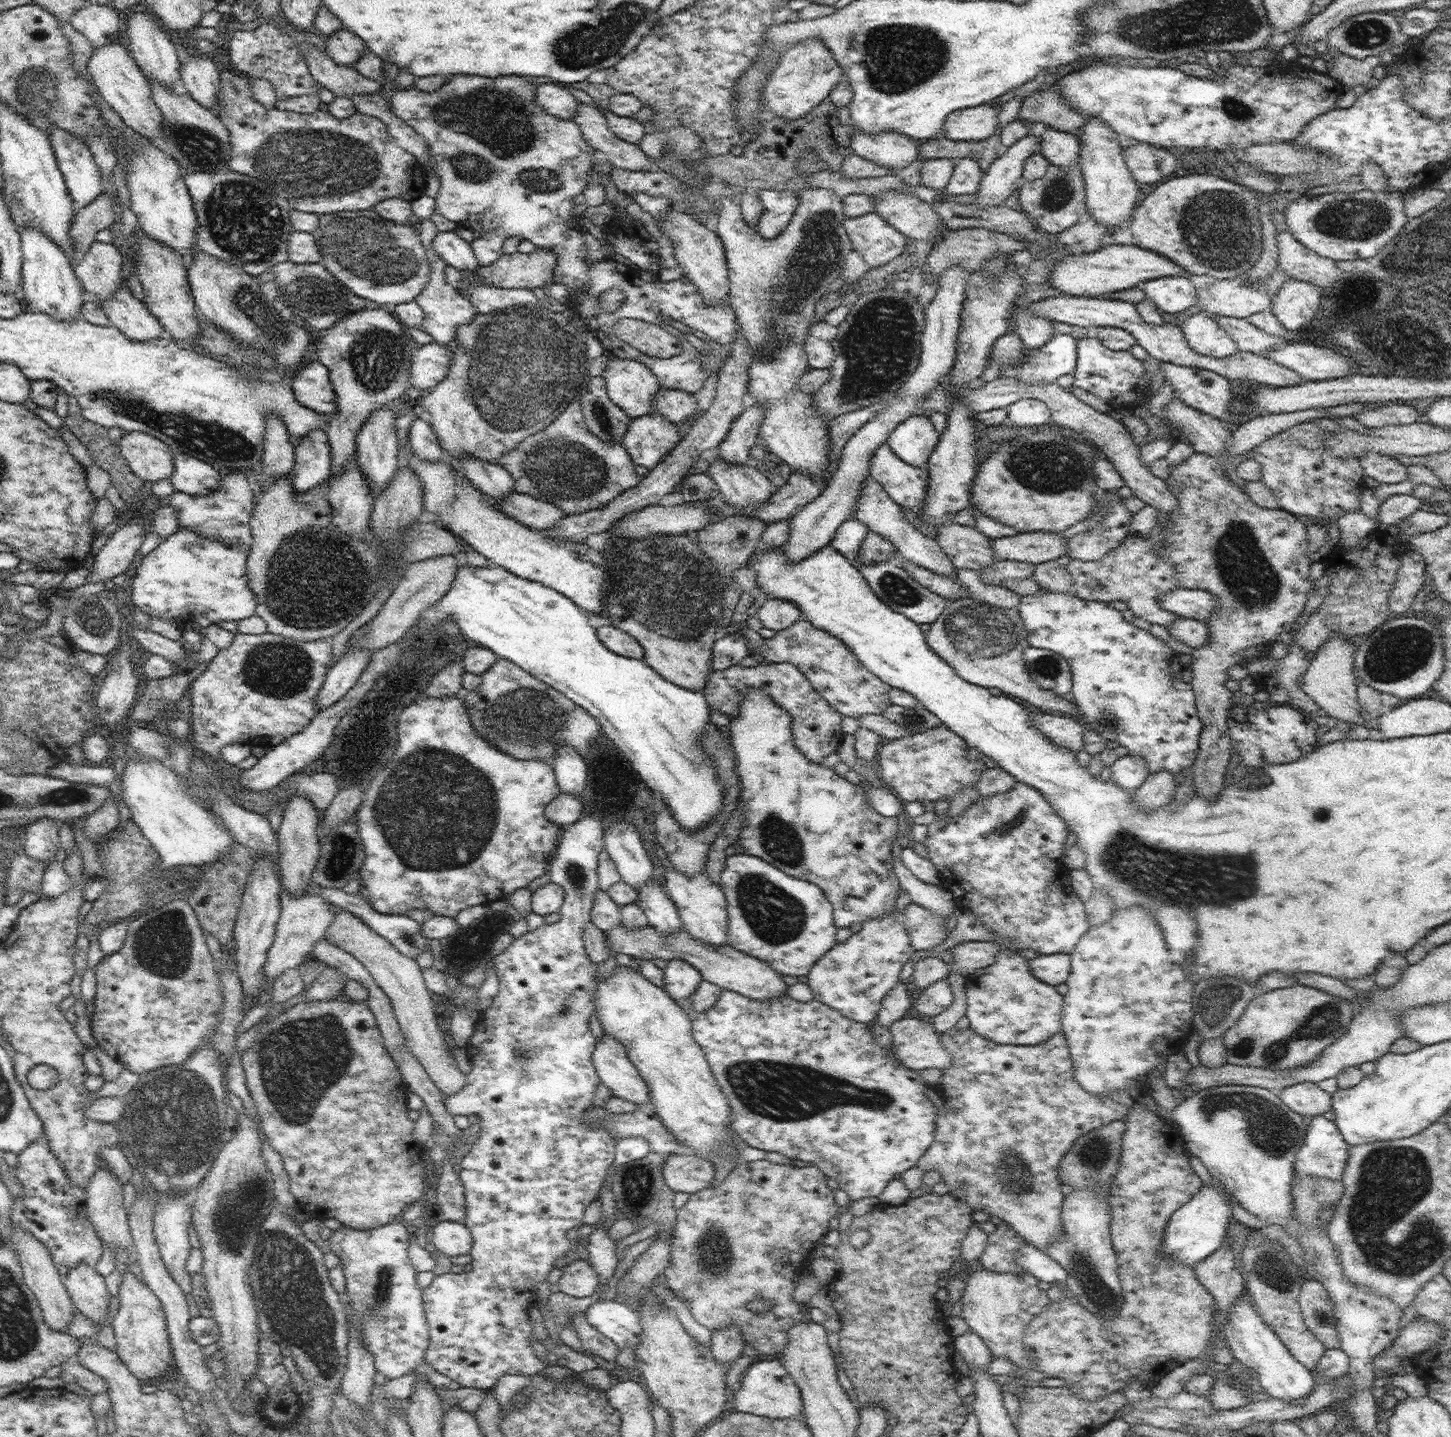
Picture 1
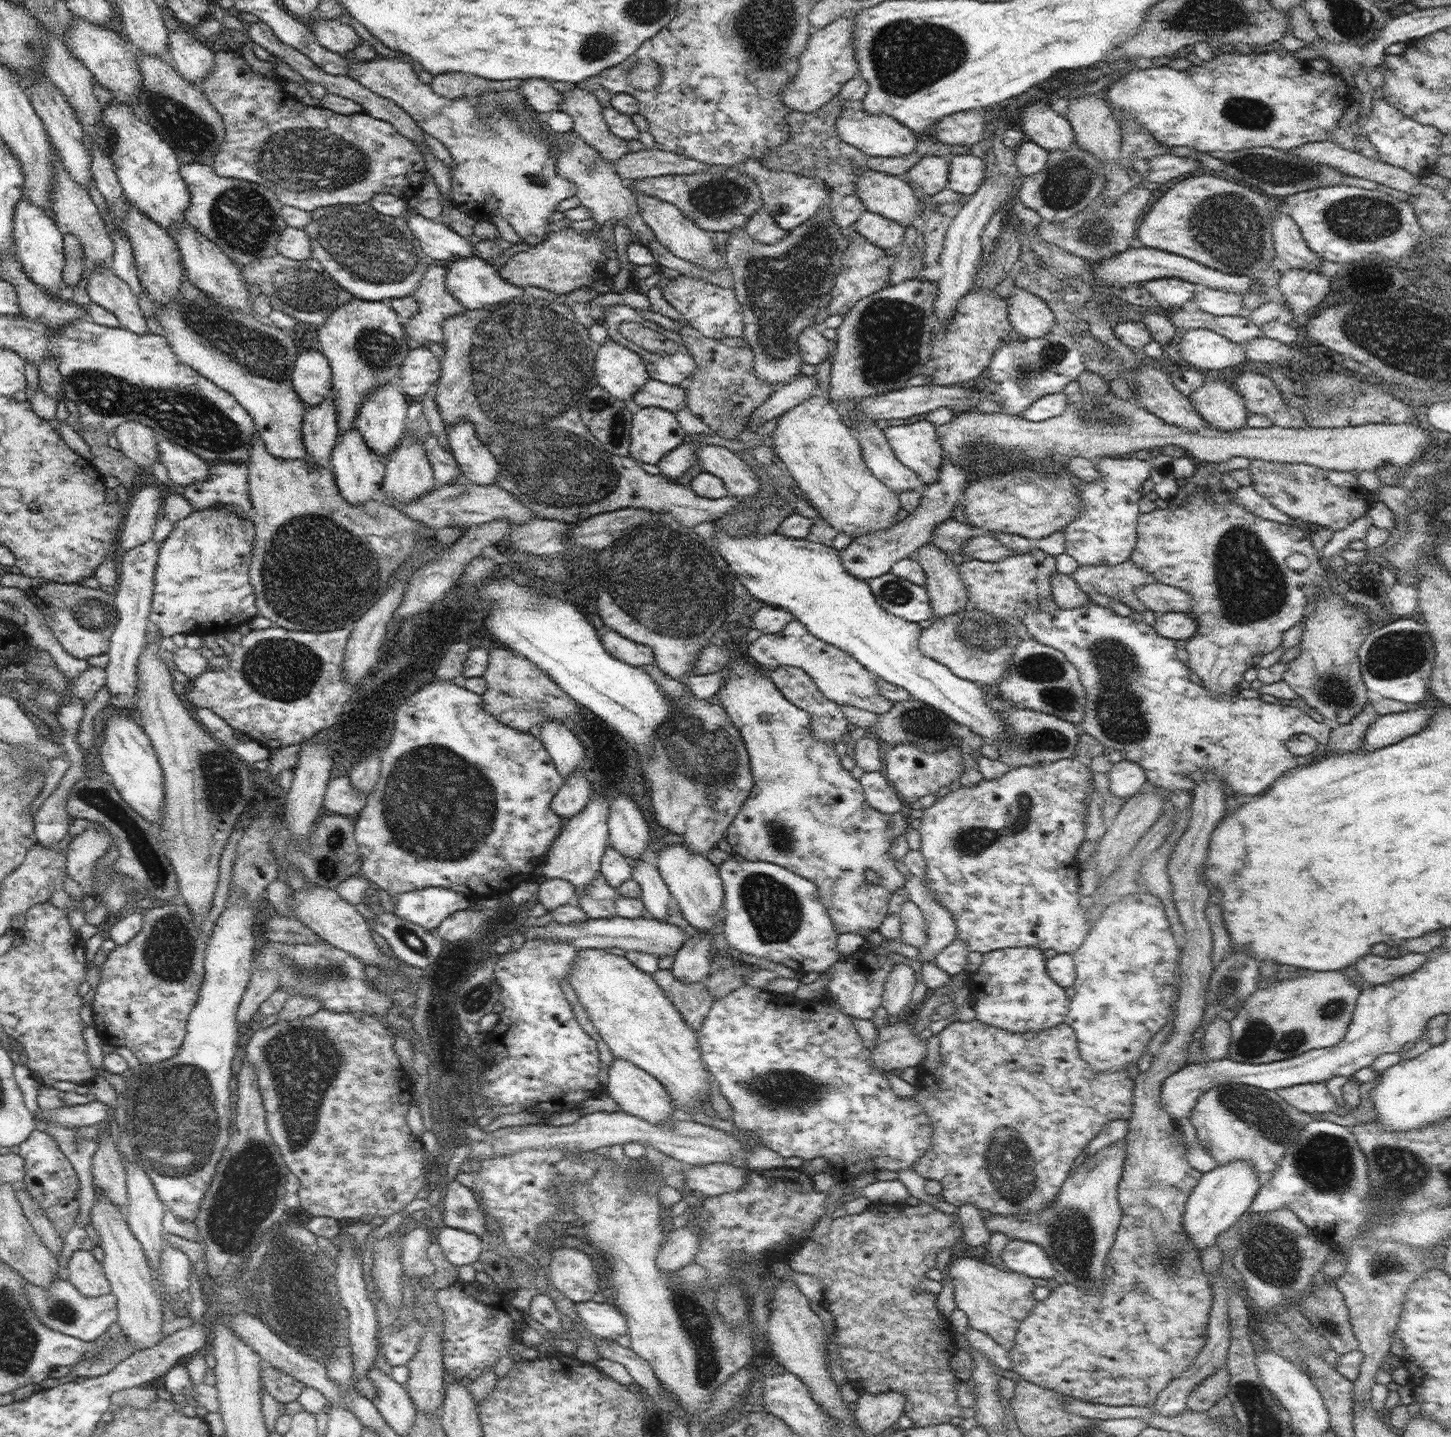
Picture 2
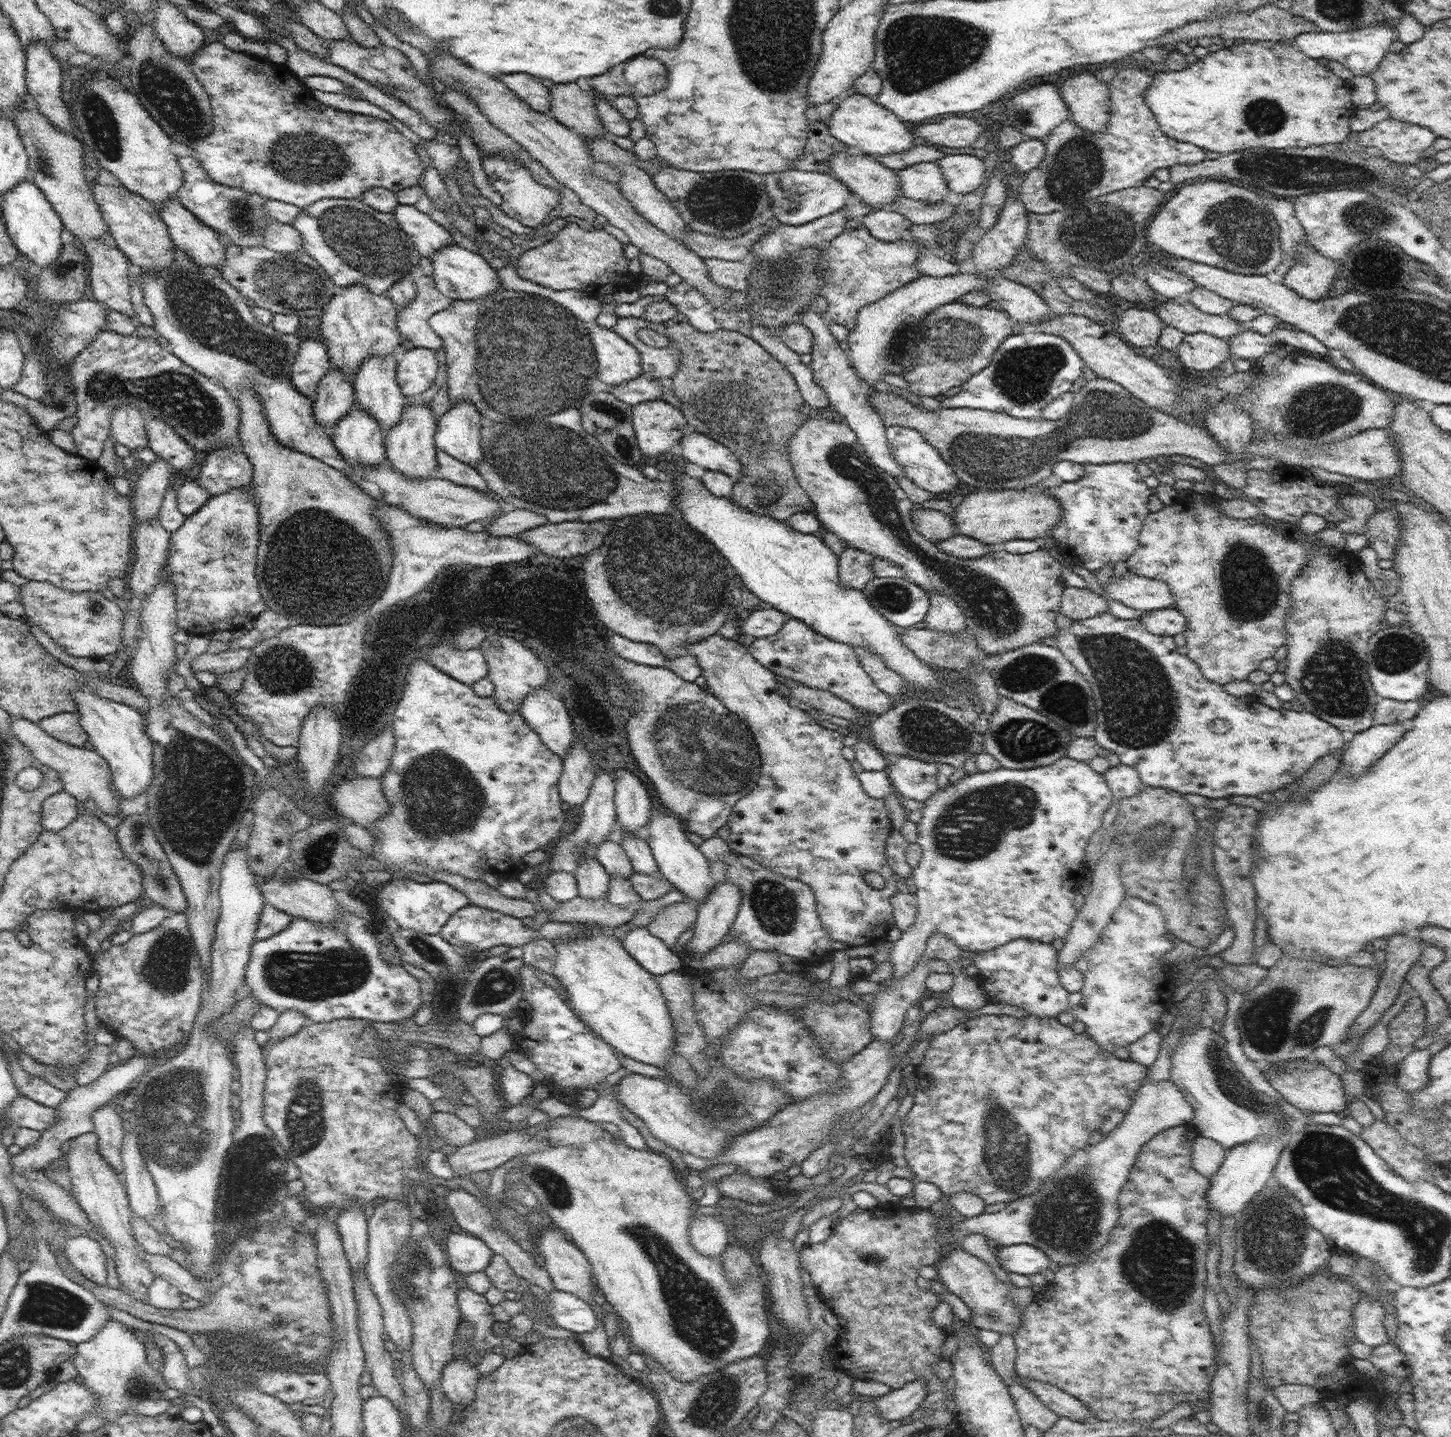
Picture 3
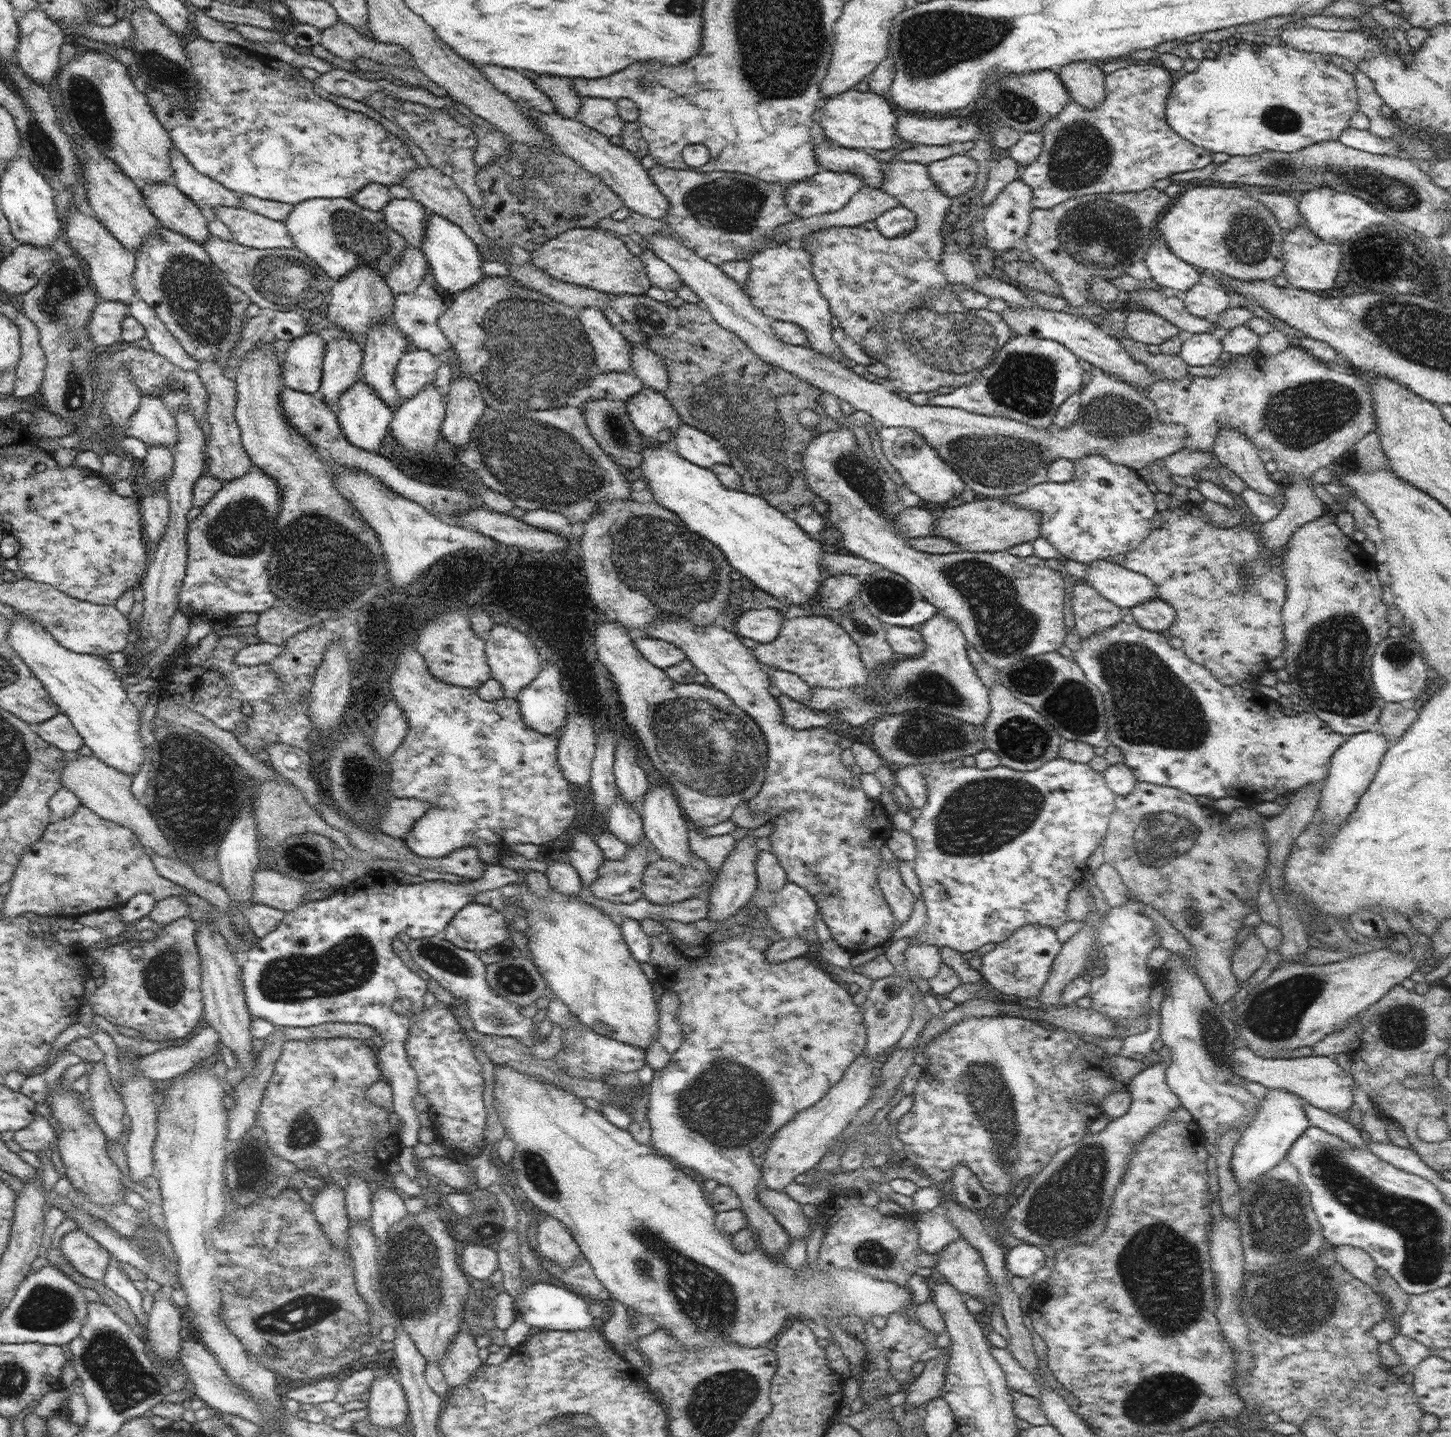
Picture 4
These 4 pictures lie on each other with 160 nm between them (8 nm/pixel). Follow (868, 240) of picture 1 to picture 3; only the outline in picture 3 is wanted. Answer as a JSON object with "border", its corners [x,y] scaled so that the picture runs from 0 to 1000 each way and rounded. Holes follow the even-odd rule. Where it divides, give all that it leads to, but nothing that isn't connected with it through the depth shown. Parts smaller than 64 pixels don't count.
{"border":[[[611,145],[602,145],[594,152],[600,163],[609,168],[616,168],[622,166],[622,161],[628,159],[628,154],[622,149]]]}

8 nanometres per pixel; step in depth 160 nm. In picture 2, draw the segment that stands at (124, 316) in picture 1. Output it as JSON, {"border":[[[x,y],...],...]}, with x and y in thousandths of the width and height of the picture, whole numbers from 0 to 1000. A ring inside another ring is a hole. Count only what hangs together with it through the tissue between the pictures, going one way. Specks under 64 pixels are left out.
{"border":[[[70,184],[70,186],[65,186],[61,193],[60,203],[63,210],[79,219],[84,228],[94,232],[102,232],[101,221],[90,199],[80,192],[74,185]]]}

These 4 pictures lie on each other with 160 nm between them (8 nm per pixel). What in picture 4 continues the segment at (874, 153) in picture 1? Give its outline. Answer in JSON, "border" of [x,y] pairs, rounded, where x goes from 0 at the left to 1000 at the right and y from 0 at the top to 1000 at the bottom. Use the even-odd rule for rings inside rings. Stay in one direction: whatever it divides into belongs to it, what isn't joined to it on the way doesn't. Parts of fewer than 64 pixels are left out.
{"border":[[[584,62],[580,65],[571,67],[566,75],[565,88],[568,94],[573,100],[581,103],[594,104],[601,106],[618,103],[622,98],[618,93],[618,86],[620,78],[613,74],[611,66],[606,66],[600,63],[594,64]]]}

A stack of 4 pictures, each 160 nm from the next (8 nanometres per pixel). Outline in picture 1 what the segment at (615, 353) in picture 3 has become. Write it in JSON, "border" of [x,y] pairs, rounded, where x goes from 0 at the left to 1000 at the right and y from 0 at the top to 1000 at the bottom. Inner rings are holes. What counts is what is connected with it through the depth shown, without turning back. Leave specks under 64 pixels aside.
{"border":[[[421,248],[414,261],[420,278],[435,292],[453,287],[450,277],[456,269],[442,251]]]}

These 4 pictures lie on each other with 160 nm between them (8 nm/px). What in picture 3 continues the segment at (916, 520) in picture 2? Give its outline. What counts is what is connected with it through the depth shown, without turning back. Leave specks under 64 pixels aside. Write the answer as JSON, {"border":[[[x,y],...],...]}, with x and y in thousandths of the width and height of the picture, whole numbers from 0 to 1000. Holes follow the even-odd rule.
{"border":[[[582,379],[578,388],[578,404],[583,409],[595,411],[598,405],[603,402],[600,393],[604,388],[602,386]]]}

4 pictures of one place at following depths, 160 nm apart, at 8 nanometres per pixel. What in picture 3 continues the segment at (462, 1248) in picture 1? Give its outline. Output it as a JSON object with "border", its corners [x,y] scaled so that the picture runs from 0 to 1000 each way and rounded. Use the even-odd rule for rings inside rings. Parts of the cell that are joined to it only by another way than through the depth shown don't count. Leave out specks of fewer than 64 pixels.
{"border":[[[312,857],[307,865],[308,878],[320,887],[332,885],[338,879],[340,871],[331,862]]]}

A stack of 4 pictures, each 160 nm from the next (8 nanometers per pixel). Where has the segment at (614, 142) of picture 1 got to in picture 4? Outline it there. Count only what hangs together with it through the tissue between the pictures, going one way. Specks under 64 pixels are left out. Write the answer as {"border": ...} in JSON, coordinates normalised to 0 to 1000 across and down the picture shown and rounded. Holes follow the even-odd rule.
{"border":[[[374,51],[367,56],[367,58],[382,72],[383,78],[390,82],[398,82],[400,73],[402,68],[397,65],[393,54]]]}

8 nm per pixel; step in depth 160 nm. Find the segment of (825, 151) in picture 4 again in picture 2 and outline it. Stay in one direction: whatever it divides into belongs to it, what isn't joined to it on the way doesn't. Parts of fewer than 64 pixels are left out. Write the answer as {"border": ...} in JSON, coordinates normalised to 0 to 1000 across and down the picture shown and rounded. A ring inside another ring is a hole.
{"border":[[[596,117],[591,122],[589,135],[593,138],[596,147],[606,149],[620,157],[626,154],[633,158],[637,153],[636,142],[623,123]]]}

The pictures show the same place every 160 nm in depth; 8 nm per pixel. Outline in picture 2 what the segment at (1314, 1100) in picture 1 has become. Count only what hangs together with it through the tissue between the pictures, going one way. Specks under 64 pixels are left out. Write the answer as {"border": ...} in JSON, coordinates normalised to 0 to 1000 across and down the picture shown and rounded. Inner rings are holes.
{"border":[[[913,752],[884,756],[879,759],[888,769],[896,772],[901,777],[904,775],[919,775],[922,770],[921,764],[914,756]]]}

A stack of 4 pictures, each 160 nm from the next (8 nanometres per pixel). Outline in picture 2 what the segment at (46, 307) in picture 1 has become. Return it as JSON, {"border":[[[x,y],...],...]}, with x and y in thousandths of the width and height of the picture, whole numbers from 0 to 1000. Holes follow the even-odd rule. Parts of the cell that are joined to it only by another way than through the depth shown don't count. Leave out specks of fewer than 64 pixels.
{"border":[[[14,139],[10,148],[9,166],[10,177],[15,183],[17,191],[21,193],[26,200],[32,201],[35,205],[41,208],[48,207],[48,203],[45,203],[44,191],[45,175],[43,172],[43,163],[40,160],[36,150],[30,149],[29,145],[22,142],[21,139]]]}

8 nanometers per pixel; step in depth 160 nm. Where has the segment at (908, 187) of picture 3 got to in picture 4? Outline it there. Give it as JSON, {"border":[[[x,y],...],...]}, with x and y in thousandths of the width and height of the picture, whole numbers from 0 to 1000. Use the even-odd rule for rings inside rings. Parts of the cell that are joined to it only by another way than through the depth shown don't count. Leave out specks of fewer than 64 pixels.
{"border":[[[613,113],[609,115],[609,128],[608,132],[611,135],[613,135],[618,138],[619,141],[624,145],[629,146],[632,152],[632,157],[629,161],[617,164],[616,166],[611,166],[609,163],[606,163],[604,154],[600,153],[599,154],[594,155],[591,157],[578,157],[572,158],[561,161],[555,163],[549,168],[553,171],[554,174],[556,174],[559,177],[559,185],[560,186],[560,192],[562,197],[564,198],[565,204],[568,205],[568,207],[571,210],[571,215],[573,219],[578,221],[580,228],[582,229],[582,231],[590,239],[593,239],[594,241],[596,237],[597,232],[602,228],[602,227],[607,227],[609,225],[609,233],[610,234],[610,241],[613,242],[610,250],[606,251],[609,253],[613,257],[613,262],[611,263],[613,269],[617,272],[625,273],[626,274],[631,274],[631,273],[642,273],[646,271],[648,269],[657,269],[660,270],[661,269],[667,268],[670,266],[671,263],[675,260],[686,249],[686,247],[688,244],[692,242],[692,240],[695,236],[699,234],[699,230],[697,227],[691,221],[690,218],[686,218],[681,215],[673,216],[667,216],[664,214],[664,212],[662,210],[661,206],[653,200],[653,193],[649,191],[648,187],[648,181],[650,179],[651,174],[651,170],[649,167],[649,159],[651,155],[652,148],[655,142],[654,136],[652,136],[650,134],[648,134],[646,129],[642,127],[641,125],[641,120],[638,115],[630,113]]]}

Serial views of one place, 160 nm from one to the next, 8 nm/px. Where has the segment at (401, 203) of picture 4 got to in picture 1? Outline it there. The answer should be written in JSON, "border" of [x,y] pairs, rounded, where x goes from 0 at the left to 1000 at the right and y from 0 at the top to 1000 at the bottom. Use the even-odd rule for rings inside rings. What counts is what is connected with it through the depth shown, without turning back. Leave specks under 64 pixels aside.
{"border":[[[313,160],[301,161],[298,173],[308,184],[313,185],[318,190],[327,189],[330,186],[324,169],[316,164]]]}

